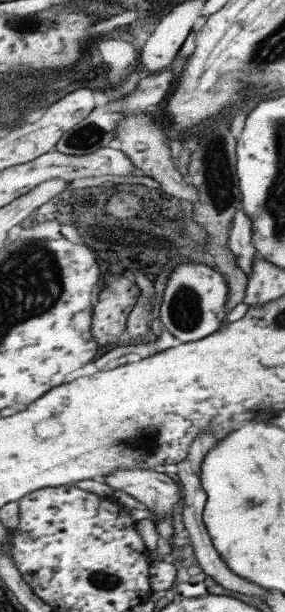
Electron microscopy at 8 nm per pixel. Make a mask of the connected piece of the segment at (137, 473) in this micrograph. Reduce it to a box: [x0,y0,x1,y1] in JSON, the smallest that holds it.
[101,468,180,523]

